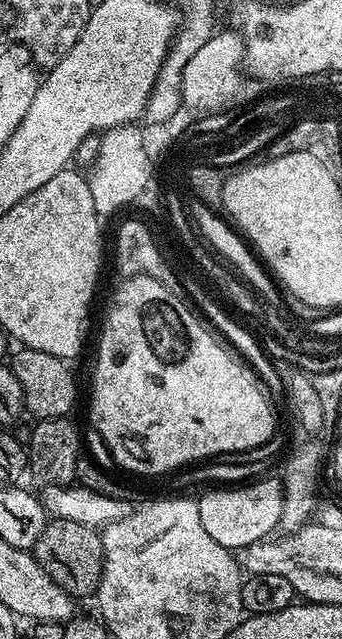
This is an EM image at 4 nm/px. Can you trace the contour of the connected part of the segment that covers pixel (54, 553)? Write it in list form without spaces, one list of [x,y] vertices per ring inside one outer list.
[[[53,518],[46,521],[43,532],[31,551],[33,559],[43,570],[74,600],[85,598],[96,591],[101,579],[101,565],[103,564],[103,548],[101,535],[96,529],[87,524],[75,524],[75,520]]]

